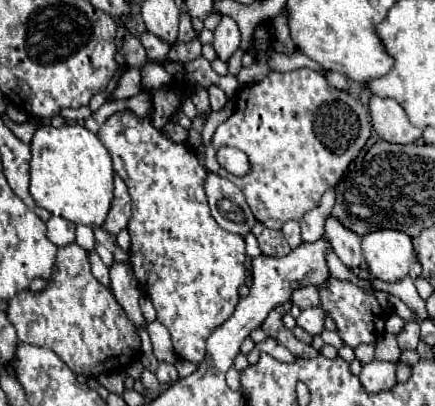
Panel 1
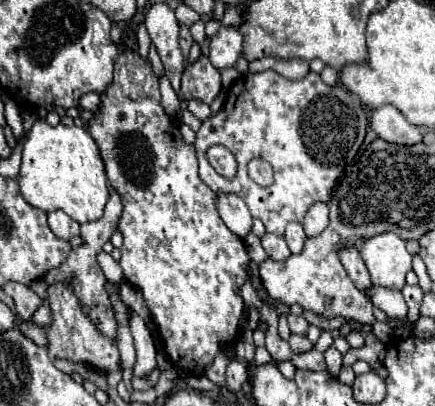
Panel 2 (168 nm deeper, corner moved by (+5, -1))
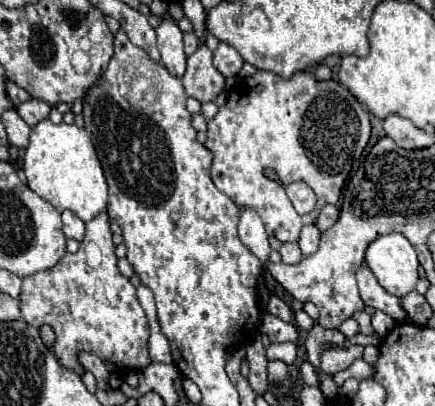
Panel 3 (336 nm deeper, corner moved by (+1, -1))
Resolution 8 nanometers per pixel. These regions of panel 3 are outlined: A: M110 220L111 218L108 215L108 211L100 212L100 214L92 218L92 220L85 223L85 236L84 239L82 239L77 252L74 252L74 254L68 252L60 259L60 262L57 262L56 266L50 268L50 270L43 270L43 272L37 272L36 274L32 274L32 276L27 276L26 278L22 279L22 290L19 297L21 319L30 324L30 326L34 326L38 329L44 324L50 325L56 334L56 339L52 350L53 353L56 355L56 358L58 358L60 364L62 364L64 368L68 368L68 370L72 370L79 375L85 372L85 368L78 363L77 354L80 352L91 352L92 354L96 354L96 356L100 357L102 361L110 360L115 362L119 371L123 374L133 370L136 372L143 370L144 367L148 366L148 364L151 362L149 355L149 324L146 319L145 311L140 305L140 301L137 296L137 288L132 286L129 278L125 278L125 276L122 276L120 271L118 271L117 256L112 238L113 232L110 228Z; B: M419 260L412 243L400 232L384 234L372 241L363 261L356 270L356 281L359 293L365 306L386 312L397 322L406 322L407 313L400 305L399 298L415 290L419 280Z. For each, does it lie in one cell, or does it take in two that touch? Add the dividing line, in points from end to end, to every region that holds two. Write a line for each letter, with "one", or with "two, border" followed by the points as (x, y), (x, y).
A: one
B: two, border (365, 260), (375, 279), (389, 293), (398, 298)

